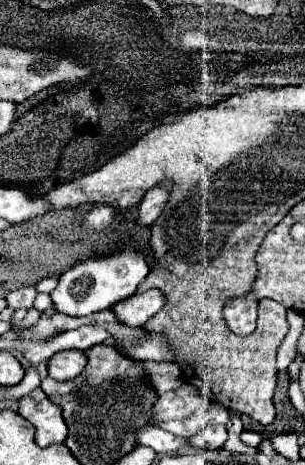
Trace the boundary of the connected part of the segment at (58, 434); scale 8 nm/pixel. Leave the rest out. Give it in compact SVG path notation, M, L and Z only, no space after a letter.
M23 398L19 414L35 426L37 446L47 448L51 444L63 444L67 440L69 428L59 404L53 404L51 400L33 402L31 398Z

